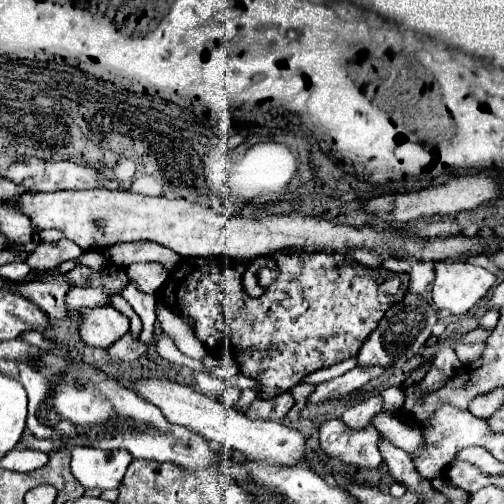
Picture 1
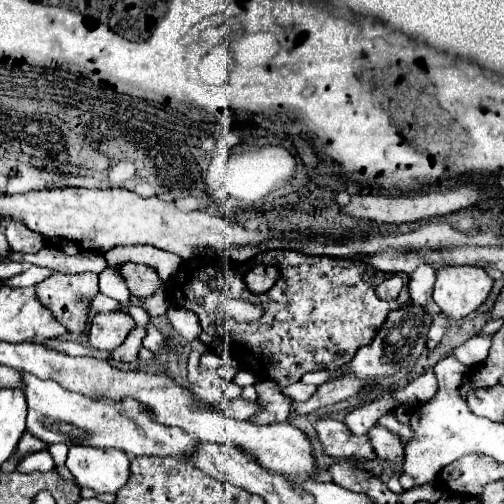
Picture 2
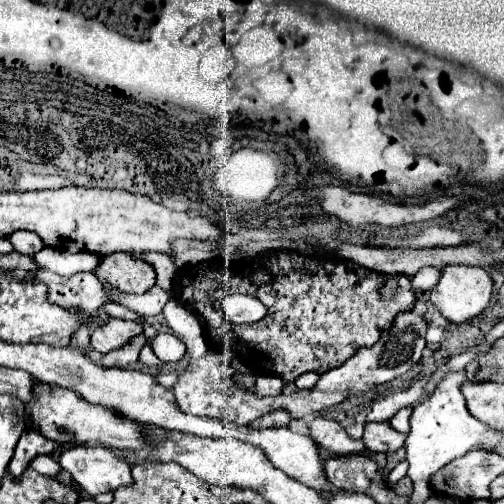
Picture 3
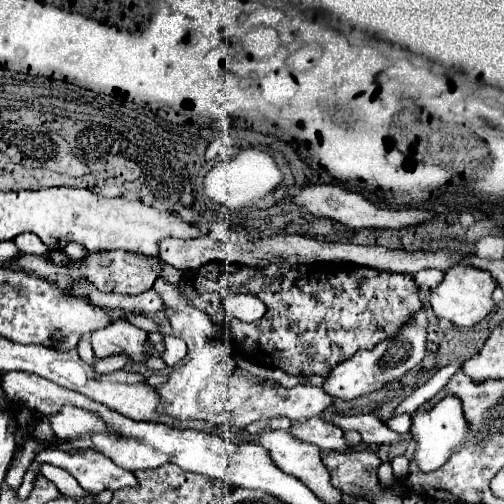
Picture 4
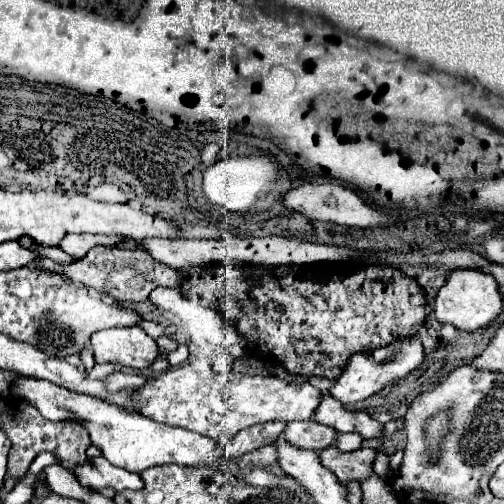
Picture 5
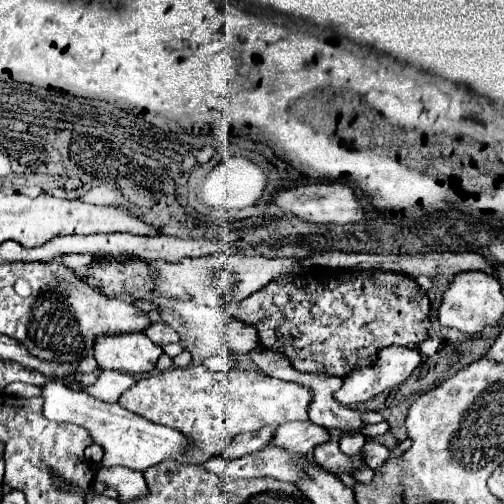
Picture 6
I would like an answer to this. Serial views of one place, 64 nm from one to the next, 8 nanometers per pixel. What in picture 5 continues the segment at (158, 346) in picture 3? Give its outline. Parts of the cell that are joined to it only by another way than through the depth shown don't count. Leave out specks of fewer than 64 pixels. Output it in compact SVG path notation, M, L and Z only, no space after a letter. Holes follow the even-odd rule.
M178 344L178 348L176 350L172 350L172 352L168 352L168 364L174 368L174 366L178 366L178 364L182 364L186 358L188 358L188 348L186 348L186 344Z

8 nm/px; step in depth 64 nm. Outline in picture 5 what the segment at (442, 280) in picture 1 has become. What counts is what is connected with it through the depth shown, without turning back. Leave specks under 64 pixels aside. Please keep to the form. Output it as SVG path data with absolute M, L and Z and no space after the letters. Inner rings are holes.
M456 268L448 274L446 284L438 290L434 300L434 316L438 322L450 322L458 330L476 330L492 322L502 310L502 298L498 294L498 284L494 276L484 274L480 270L470 268Z

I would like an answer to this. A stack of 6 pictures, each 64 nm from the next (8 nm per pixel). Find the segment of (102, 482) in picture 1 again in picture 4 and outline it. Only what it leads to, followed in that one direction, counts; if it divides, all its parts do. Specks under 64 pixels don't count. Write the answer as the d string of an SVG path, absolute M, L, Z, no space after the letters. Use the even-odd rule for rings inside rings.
M80 448L80 450L74 450L74 452L62 452L62 450L44 450L44 452L40 452L38 456L36 456L36 460L32 462L32 466L28 468L28 472L26 472L26 476L24 476L24 482L22 482L22 486L18 488L18 496L28 496L28 492L30 492L30 488L32 488L32 480L34 480L34 476L36 476L36 472L38 472L38 464L42 464L42 462L48 462L48 464L56 464L56 466L60 466L60 468L64 468L66 472L70 472L76 480L78 480L78 484L88 492L88 494L92 494L92 496L96 496L96 494L100 494L102 490L120 490L120 488L126 488L126 486L136 486L138 484L138 480L134 478L134 474L130 472L130 470L124 470L122 466L118 466L118 464L114 464L112 460L108 460L108 456L104 456L100 450L96 450L96 448Z

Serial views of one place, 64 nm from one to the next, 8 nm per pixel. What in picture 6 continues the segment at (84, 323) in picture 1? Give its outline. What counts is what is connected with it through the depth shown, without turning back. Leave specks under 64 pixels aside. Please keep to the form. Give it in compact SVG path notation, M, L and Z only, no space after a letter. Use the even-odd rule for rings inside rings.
M144 332L100 334L94 342L94 358L104 370L120 370L140 374L154 370L162 348Z

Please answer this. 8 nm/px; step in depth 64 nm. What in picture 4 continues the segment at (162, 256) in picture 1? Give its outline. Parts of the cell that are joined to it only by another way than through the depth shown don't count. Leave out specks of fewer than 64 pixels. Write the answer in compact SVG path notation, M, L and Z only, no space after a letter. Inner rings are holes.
M160 278L160 280L156 282L154 290L160 292L166 308L176 308L176 310L184 310L184 308L186 308L186 302L184 302L182 294L178 292L178 288L172 286L172 284L168 284L164 278Z

